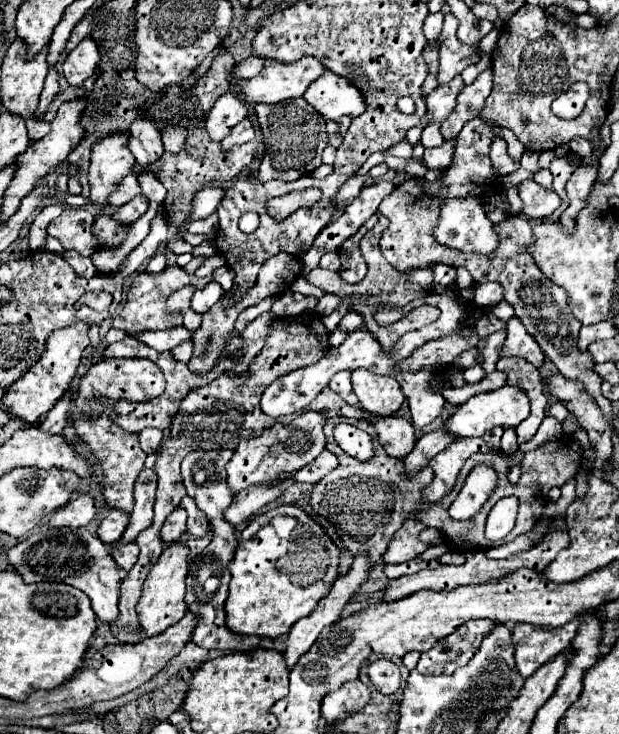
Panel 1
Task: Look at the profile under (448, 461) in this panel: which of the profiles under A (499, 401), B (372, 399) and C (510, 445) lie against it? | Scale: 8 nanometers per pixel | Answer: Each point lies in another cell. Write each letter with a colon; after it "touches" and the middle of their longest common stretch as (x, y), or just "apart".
A: touches (481, 434)
B: apart
C: touches (500, 438)

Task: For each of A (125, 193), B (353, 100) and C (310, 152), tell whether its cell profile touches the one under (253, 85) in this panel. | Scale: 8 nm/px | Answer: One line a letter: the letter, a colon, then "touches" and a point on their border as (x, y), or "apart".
A: apart
B: touches (314, 80)
C: touches (280, 101)

